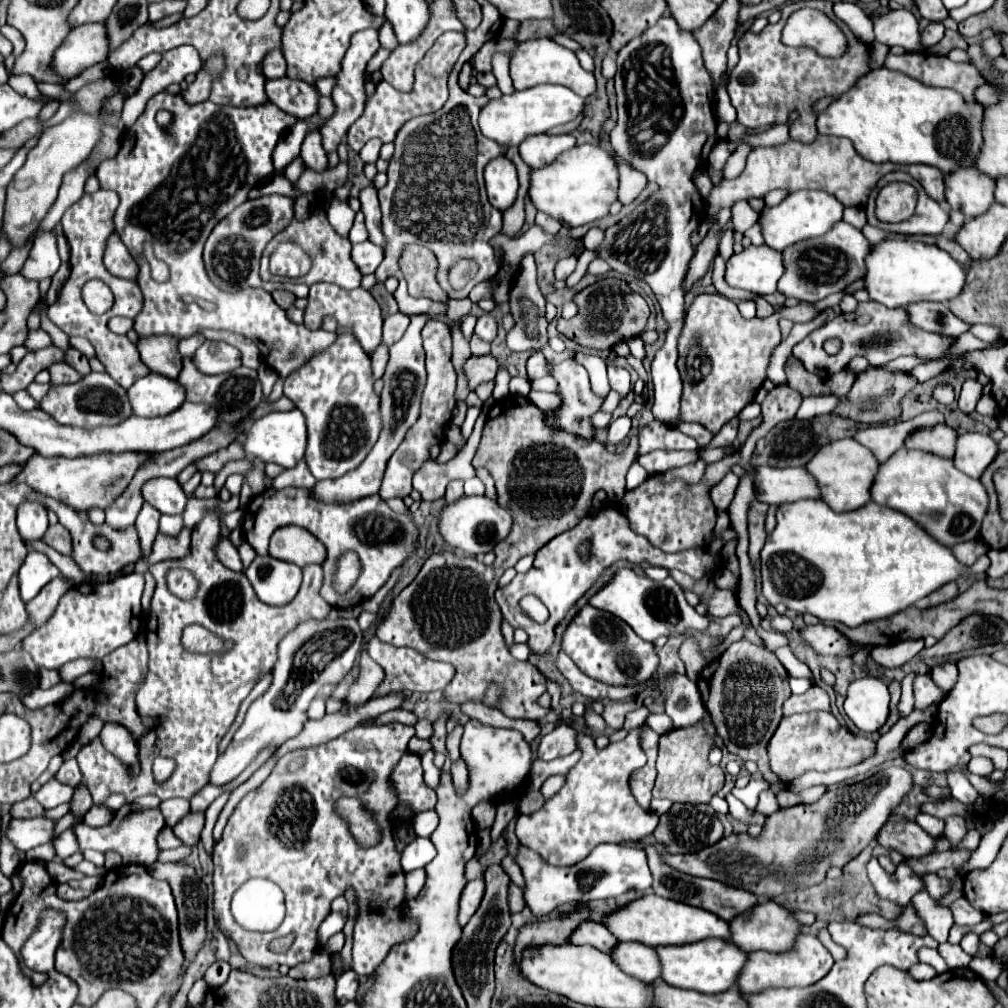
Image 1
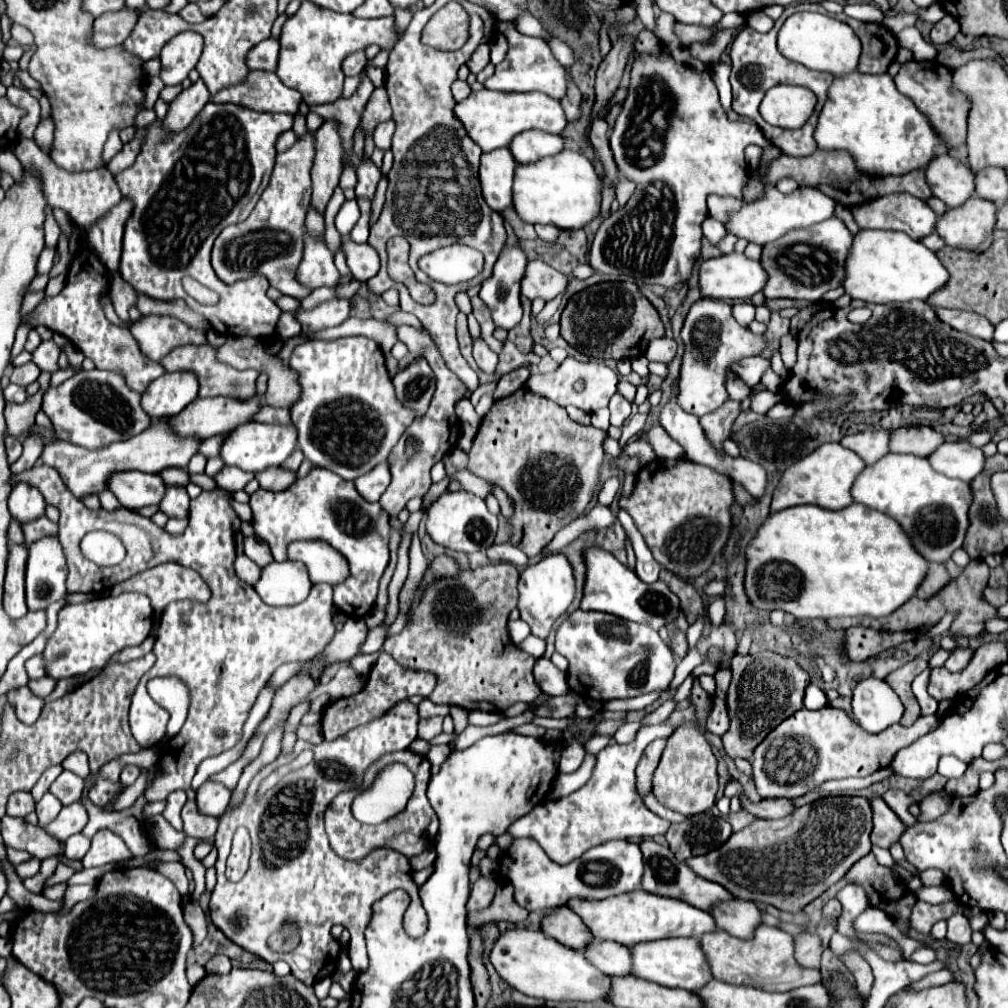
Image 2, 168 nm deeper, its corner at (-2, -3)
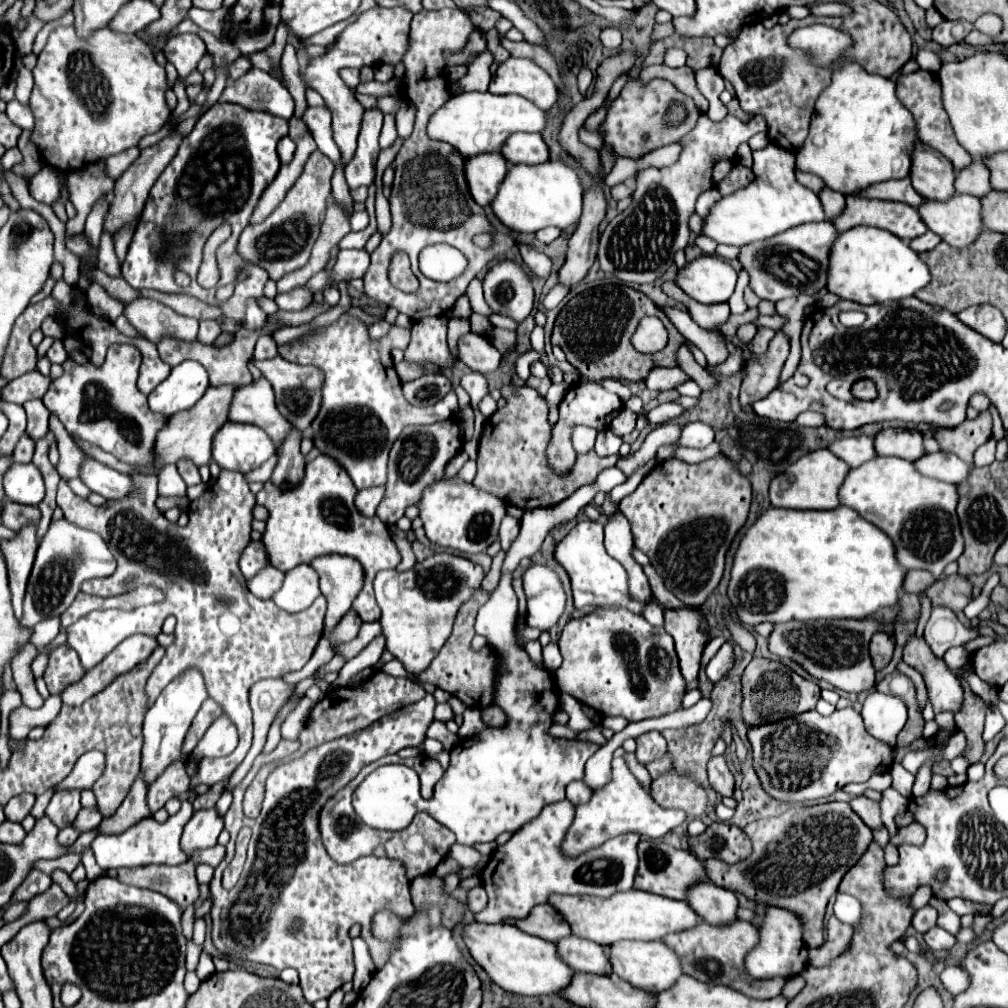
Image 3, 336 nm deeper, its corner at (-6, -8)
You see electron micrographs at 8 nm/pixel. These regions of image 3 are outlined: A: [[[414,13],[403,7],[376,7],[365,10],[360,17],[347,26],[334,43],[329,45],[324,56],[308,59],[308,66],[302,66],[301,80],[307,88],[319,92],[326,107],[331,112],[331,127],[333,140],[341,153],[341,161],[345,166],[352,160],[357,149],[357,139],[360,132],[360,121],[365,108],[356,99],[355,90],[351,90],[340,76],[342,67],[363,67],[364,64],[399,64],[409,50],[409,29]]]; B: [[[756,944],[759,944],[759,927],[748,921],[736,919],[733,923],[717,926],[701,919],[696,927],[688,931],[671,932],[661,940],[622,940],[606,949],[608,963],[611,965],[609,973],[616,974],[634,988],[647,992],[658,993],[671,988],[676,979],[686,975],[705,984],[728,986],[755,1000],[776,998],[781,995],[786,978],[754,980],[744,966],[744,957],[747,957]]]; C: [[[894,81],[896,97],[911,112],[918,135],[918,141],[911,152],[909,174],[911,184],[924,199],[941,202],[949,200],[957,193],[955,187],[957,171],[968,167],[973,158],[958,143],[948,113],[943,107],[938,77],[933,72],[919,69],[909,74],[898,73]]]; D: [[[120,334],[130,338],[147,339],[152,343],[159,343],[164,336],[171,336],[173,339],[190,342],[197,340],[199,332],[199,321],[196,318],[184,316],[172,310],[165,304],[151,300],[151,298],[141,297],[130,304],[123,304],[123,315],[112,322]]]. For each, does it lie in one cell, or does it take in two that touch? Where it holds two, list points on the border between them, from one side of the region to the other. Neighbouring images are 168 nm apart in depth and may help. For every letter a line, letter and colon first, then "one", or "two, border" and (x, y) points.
A: one
B: two, border (660, 941), (665, 943), (678, 956), (682, 974)
C: two, border (918, 139), (943, 155), (956, 171)
D: two, border (122, 315), (133, 327), (145, 338)

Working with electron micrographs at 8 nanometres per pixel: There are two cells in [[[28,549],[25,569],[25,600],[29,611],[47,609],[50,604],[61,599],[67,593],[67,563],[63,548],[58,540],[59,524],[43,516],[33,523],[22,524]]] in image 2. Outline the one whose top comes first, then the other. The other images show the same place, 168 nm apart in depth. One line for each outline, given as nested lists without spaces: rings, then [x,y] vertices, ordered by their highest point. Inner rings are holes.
[[[43,516],[38,521],[33,521],[33,523],[22,524],[22,530],[27,546],[30,546],[44,537],[58,536],[59,524]]]
[[[58,536],[27,546],[25,600],[29,611],[47,609],[67,593],[67,563]]]

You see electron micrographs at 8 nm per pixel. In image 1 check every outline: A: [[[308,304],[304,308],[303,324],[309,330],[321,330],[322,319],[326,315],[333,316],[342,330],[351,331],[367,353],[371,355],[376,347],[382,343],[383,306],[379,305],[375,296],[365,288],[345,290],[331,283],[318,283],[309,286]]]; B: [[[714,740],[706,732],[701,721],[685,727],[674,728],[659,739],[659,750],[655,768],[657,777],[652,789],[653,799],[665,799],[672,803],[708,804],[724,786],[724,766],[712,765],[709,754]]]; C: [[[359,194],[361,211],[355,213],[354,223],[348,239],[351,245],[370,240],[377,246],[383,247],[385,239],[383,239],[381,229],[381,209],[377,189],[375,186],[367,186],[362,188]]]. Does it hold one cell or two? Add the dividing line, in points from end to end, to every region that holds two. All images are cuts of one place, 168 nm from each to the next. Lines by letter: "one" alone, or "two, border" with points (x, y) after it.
A: one
B: one
C: two, border (361, 210), (365, 225), (368, 239)

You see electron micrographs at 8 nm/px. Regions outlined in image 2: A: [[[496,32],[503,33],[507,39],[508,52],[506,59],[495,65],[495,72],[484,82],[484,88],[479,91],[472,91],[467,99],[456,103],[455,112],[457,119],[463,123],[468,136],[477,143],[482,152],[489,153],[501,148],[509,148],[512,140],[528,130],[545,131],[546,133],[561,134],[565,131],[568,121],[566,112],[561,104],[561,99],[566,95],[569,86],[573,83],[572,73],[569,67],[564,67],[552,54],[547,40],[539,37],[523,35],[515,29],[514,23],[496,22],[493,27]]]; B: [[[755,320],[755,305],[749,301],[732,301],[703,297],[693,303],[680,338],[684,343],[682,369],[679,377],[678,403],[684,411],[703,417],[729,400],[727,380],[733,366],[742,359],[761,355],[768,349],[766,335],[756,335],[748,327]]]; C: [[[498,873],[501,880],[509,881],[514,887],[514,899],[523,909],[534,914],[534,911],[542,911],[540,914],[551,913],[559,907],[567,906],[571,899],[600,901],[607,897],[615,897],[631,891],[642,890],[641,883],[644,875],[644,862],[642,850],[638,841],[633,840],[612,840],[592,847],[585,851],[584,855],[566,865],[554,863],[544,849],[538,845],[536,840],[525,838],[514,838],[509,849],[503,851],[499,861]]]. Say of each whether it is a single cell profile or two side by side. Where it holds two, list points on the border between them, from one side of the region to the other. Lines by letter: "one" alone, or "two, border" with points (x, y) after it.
A: two, border (484, 88), (503, 91), (539, 90), (560, 100)
B: two, border (733, 303), (731, 306), (733, 316), (742, 325), (747, 327)
C: one

